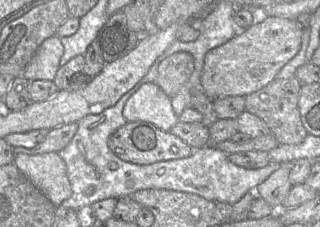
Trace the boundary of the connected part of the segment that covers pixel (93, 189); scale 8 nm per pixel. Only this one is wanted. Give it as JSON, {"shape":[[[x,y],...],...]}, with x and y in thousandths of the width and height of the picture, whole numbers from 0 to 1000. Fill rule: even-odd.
{"shape":[[[469,295],[459,326],[375,441],[353,467],[328,480],[309,502],[272,507],[250,524],[238,590],[222,612],[219,630],[181,678],[206,722],[209,775],[222,815],[225,859],[197,885],[188,907],[244,925],[263,907],[284,907],[291,894],[334,872],[375,872],[406,863],[419,846],[447,833],[519,833],[563,846],[581,846],[622,859],[647,881],[700,890],[719,903],[744,890],[769,850],[797,841],[800,824],[825,802],[853,758],[859,758],[875,718],[844,714],[834,731],[813,744],[769,744],[728,722],[706,674],[684,661],[672,639],[647,639],[622,661],[606,661],[584,692],[550,705],[500,709],[463,727],[431,727],[378,705],[338,643],[341,604],[378,555],[397,542],[384,511],[384,476],[397,441],[425,405],[425,383],[434,383],[453,361],[459,335],[469,330],[475,300]]]}

